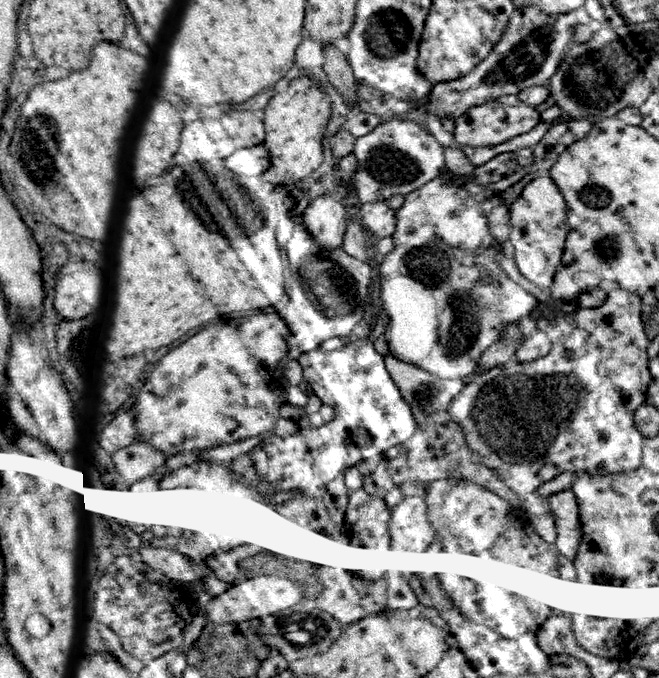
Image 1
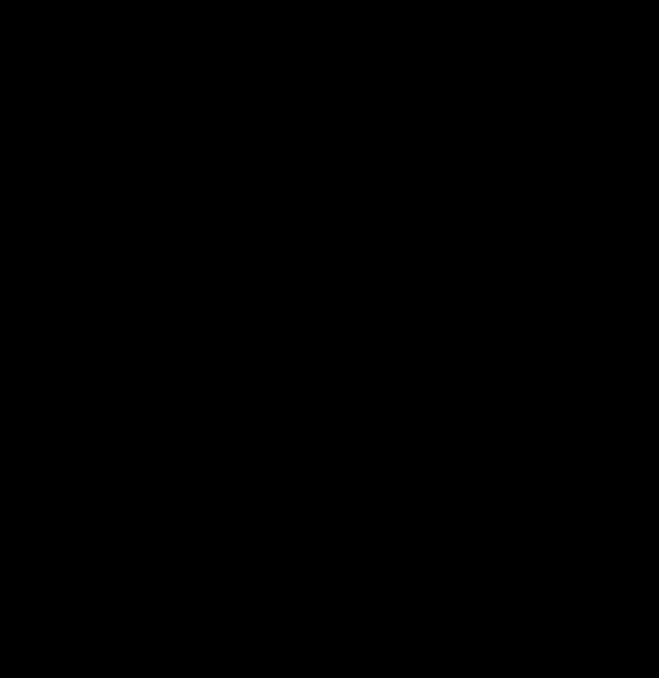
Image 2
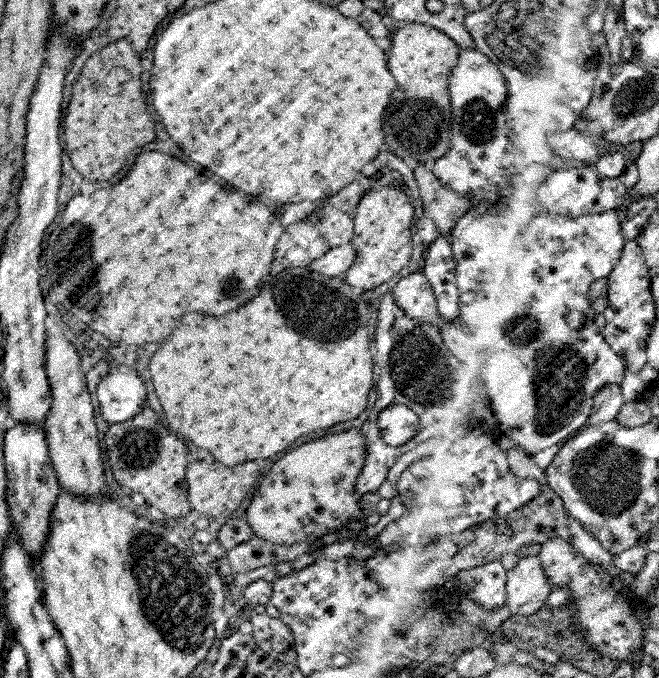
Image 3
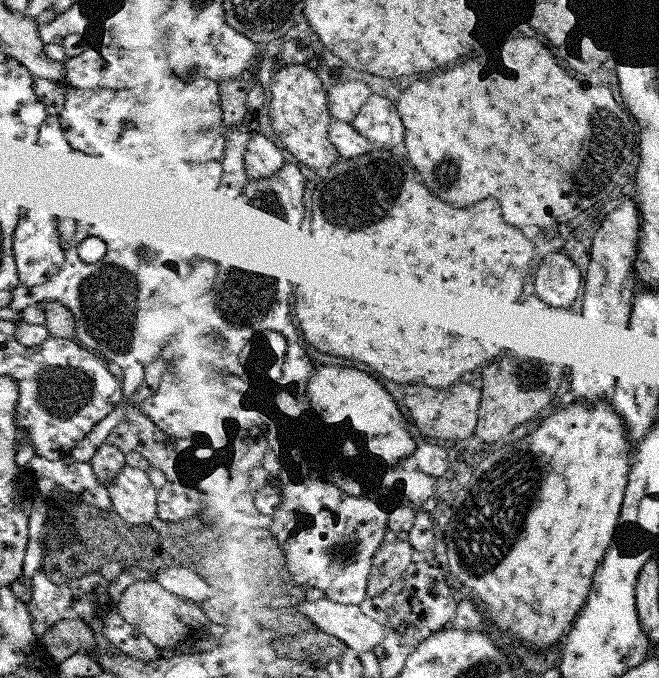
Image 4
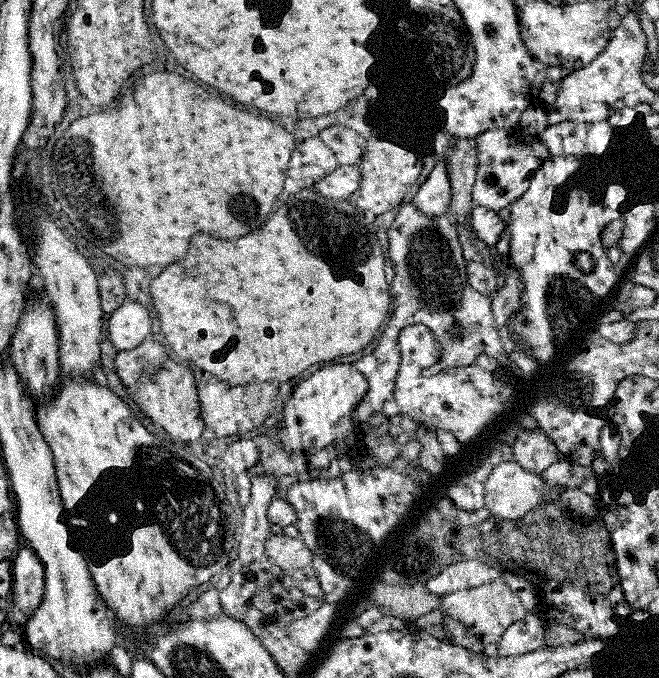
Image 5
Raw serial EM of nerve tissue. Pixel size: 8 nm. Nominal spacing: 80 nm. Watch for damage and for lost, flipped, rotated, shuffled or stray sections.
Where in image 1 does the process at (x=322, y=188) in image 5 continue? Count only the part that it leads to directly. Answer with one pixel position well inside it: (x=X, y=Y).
(x=250, y=162)

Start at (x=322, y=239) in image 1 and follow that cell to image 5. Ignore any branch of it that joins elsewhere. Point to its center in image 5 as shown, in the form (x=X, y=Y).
(x=434, y=199)

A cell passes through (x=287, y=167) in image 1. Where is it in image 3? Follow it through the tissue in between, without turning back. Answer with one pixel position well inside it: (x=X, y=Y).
(x=382, y=226)

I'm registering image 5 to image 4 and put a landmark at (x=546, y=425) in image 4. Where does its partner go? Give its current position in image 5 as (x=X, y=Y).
(x=135, y=424)

